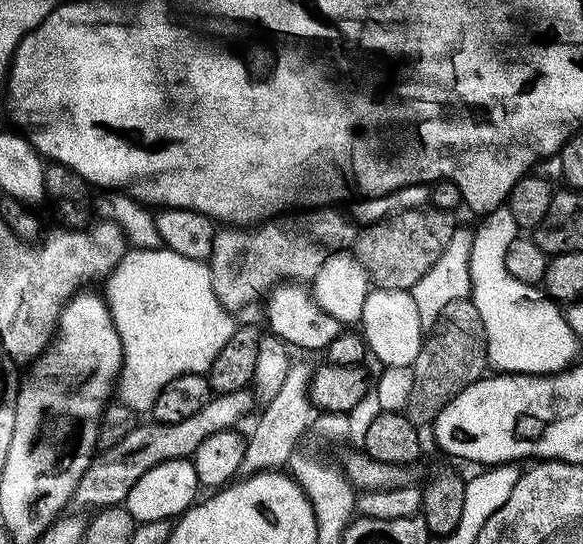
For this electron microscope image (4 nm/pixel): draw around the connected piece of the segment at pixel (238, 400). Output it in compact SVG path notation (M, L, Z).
M243 388L234 390L230 394L213 395L212 400L206 402L206 406L202 406L202 410L198 410L198 414L185 418L183 422L173 424L137 423L136 428L130 430L130 434L126 434L126 438L122 438L122 442L103 449L92 457L86 474L82 474L76 487L75 503L80 503L82 507L88 508L87 510L123 505L128 499L134 482L138 482L138 478L142 478L142 474L146 474L146 470L150 470L162 462L191 458L198 450L198 446L202 446L202 442L206 438L210 438L210 434L227 432L240 426L236 424L242 423L244 416L251 414L252 407L256 404L255 399L257 400L257 397L248 388Z

